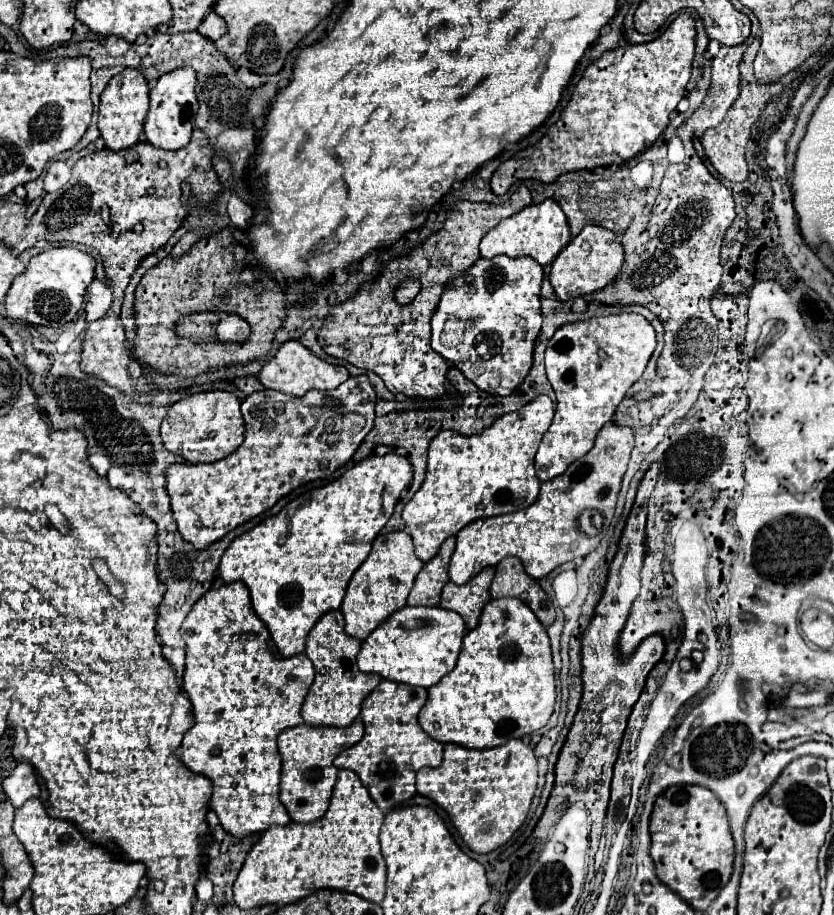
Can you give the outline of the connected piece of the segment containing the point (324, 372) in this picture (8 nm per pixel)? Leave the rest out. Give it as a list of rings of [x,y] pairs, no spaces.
[[[290,340],[290,342],[284,342],[276,356],[270,358],[260,374],[258,374],[258,380],[264,388],[272,388],[272,390],[278,390],[278,392],[284,392],[284,394],[294,394],[294,396],[304,396],[308,390],[332,390],[332,388],[338,388],[342,382],[348,380],[348,370],[344,366],[334,366],[334,364],[328,364],[324,360],[320,360],[318,356],[314,356],[308,348],[304,348],[300,342],[296,340]]]

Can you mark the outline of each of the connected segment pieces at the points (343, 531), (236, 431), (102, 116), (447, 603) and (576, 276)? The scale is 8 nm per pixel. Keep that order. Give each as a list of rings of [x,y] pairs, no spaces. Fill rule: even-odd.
[[[394,452],[384,456],[368,456],[348,468],[338,480],[292,500],[280,514],[260,522],[246,534],[238,536],[220,560],[220,576],[226,584],[244,582],[252,596],[252,606],[270,630],[270,638],[284,658],[304,652],[310,628],[330,610],[338,610],[346,594],[346,586],[358,566],[370,554],[372,542],[390,520],[400,492],[412,482],[412,466],[404,456]]]
[[[210,390],[182,396],[162,422],[162,440],[166,450],[182,456],[190,464],[216,462],[232,454],[244,440],[244,420],[240,400],[232,392]]]
[[[124,70],[116,74],[112,82],[108,82],[106,90],[100,96],[100,112],[98,112],[98,128],[106,142],[106,148],[118,152],[140,142],[142,126],[144,126],[144,118],[146,118],[148,102],[150,102],[148,92],[150,92],[148,82],[140,74],[140,70]]]
[[[484,568],[480,574],[476,574],[470,582],[462,586],[448,582],[442,590],[440,606],[458,612],[464,618],[466,628],[472,630],[478,624],[484,604],[490,600],[492,578],[494,578],[494,568]]]
[[[584,226],[584,230],[576,238],[572,238],[570,244],[556,256],[548,278],[554,288],[554,294],[560,300],[570,300],[576,296],[602,290],[608,282],[616,278],[622,264],[624,264],[624,250],[616,242],[616,234],[600,226]]]

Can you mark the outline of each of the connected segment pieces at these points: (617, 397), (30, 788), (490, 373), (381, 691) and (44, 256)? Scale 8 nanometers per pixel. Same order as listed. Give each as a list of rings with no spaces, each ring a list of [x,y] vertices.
[[[612,314],[612,316],[598,316],[582,322],[568,322],[556,330],[556,334],[548,340],[546,348],[546,376],[556,394],[556,414],[542,436],[540,448],[536,452],[536,476],[540,480],[552,480],[560,476],[572,462],[586,456],[588,450],[594,446],[594,438],[600,428],[612,420],[616,406],[626,396],[628,388],[642,376],[652,352],[656,348],[656,332],[652,324],[640,314]]]
[[[28,762],[18,764],[12,770],[12,774],[8,778],[4,778],[2,788],[4,788],[4,792],[10,798],[14,808],[20,808],[26,800],[30,800],[32,796],[40,794],[36,772],[34,772],[34,768]]]
[[[532,258],[476,260],[464,274],[444,286],[432,316],[432,350],[486,394],[510,396],[532,368],[534,342],[542,326],[542,280],[542,266]]]
[[[382,680],[368,694],[368,698],[362,704],[360,718],[362,718],[364,728],[366,728],[364,738],[358,744],[354,744],[352,748],[344,750],[336,758],[336,762],[334,762],[336,768],[354,770],[360,776],[362,784],[370,790],[370,796],[372,796],[372,800],[376,802],[376,806],[380,810],[390,810],[396,804],[402,804],[402,802],[410,800],[416,794],[416,786],[414,786],[416,772],[420,768],[424,768],[424,766],[432,766],[432,768],[440,766],[440,762],[442,762],[442,748],[444,746],[440,742],[432,740],[428,734],[424,734],[424,730],[418,724],[418,712],[424,706],[424,702],[426,702],[426,688],[418,688],[418,686],[414,688],[414,686],[408,686],[408,684],[398,684],[398,682]]]
[[[60,246],[34,256],[28,262],[26,272],[14,278],[4,298],[8,318],[38,326],[54,326],[54,328],[68,324],[68,320],[72,322],[82,308],[86,288],[94,280],[94,268],[96,260],[88,252],[76,248]]]

